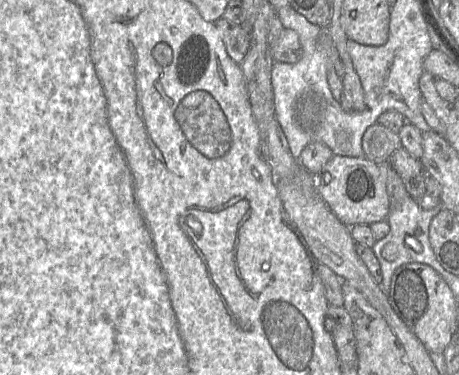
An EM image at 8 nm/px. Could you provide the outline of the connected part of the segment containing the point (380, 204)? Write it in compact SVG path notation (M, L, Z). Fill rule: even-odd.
M333 155L316 176L317 192L341 223L347 227L383 221L390 212L386 178L380 165L366 157Z

